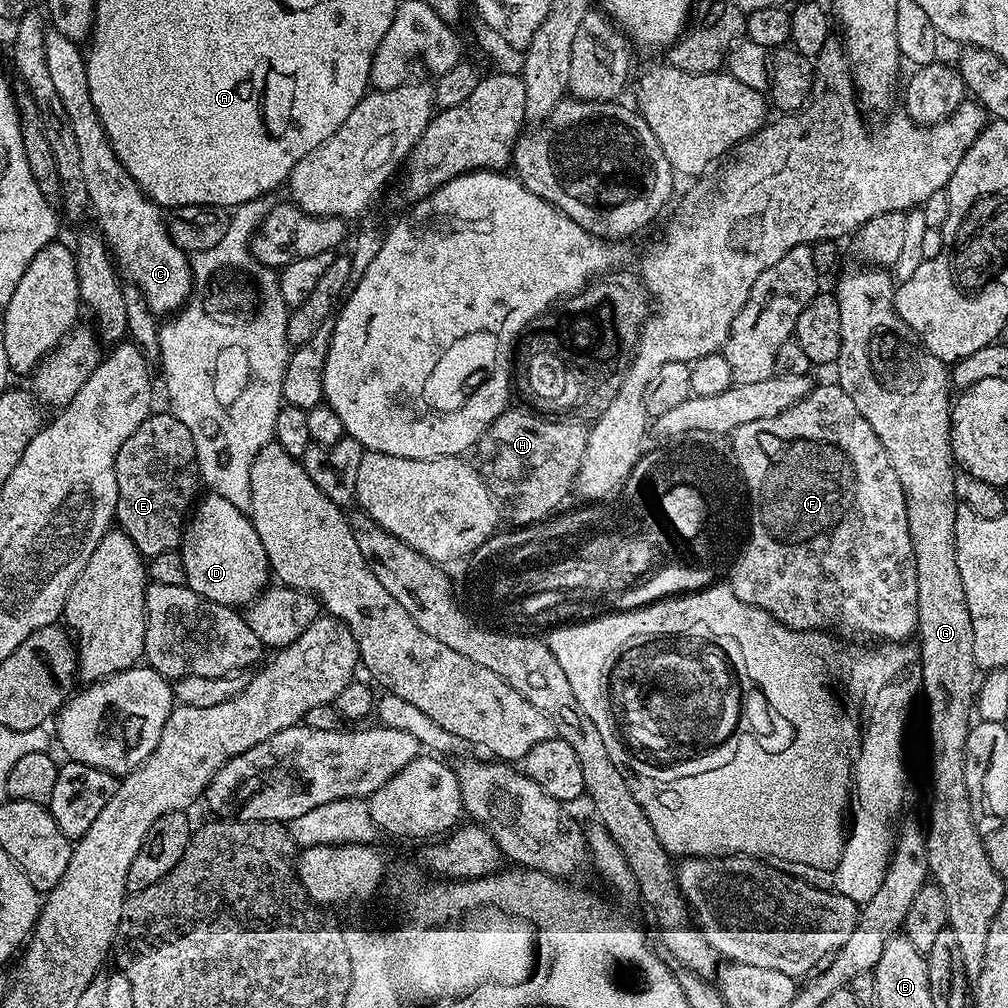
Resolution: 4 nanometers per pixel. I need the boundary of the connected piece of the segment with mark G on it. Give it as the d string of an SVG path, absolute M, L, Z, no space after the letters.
M860 266L857 272L848 272L837 282L836 288L834 287L834 295L838 302L838 318L842 321L842 346L840 347L840 356L836 359L834 365L837 376L835 376L835 379L838 381L840 389L846 394L850 394L850 402L854 402L854 406L858 406L858 414L862 414L862 418L866 418L866 422L870 422L870 430L874 430L874 434L878 434L878 442L882 442L882 450L886 450L886 454L890 458L890 466L894 466L894 474L898 474L898 482L902 482L902 490L906 498L906 518L910 526L910 542L914 550L914 562L918 574L918 622L916 623L915 635L920 636L920 644L918 643L920 679L922 681L922 700L923 703L924 700L928 703L928 764L932 767L932 805L928 808L928 828L926 827L924 837L926 858L928 859L928 870L931 879L940 887L942 894L946 894L948 928L950 929L950 936L952 932L952 940L956 943L957 950L960 951L959 967L963 968L969 978L974 978L978 974L982 974L982 958L986 958L986 934L990 931L990 922L994 922L994 916L998 914L998 906L1002 906L1002 898L1006 894L1006 888L1004 888L1006 880L1005 877L999 876L990 866L990 858L986 858L984 837L974 826L974 814L970 810L970 790L966 790L966 738L974 723L974 705L978 691L978 669L974 660L974 635L970 622L970 612L967 610L962 577L958 572L958 554L955 548L955 514L958 505L956 472L958 473L958 468L954 463L952 454L952 405L954 400L951 395L948 397L950 368L945 361L939 360L934 354L927 352L919 338L917 338L916 333L910 330L910 326L906 326L906 322L900 320L900 315L896 309L896 284L887 271L876 266Z

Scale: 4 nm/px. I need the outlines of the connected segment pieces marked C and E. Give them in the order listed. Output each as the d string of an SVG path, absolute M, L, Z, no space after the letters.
M54 30L45 31L44 45L46 46L46 67L50 70L50 79L54 81L54 87L58 89L58 95L62 98L62 106L66 106L66 114L70 114L70 127L74 129L74 142L78 142L78 155L82 161L82 175L86 181L90 212L93 217L96 215L95 227L108 244L119 271L125 277L128 275L132 279L129 281L140 291L142 298L146 298L146 306L150 306L153 315L157 318L164 318L169 314L175 314L183 308L184 303L192 295L192 261L189 253L183 252L170 238L166 216L160 205L153 202L136 185L136 180L130 178L122 162L118 162L108 141L106 130L94 110L94 102L90 102L90 86L86 82L86 56L81 45Z
M163 411L149 414L144 419L142 426L138 426L138 430L134 430L134 434L130 434L126 442L122 442L122 450L118 450L116 459L118 502L114 520L119 531L126 533L130 542L138 546L141 556L145 558L175 552L179 549L186 517L197 499L198 469L194 438L190 438L190 430L186 430L186 426L182 426L182 422L178 422L178 418L172 415L171 411Z

